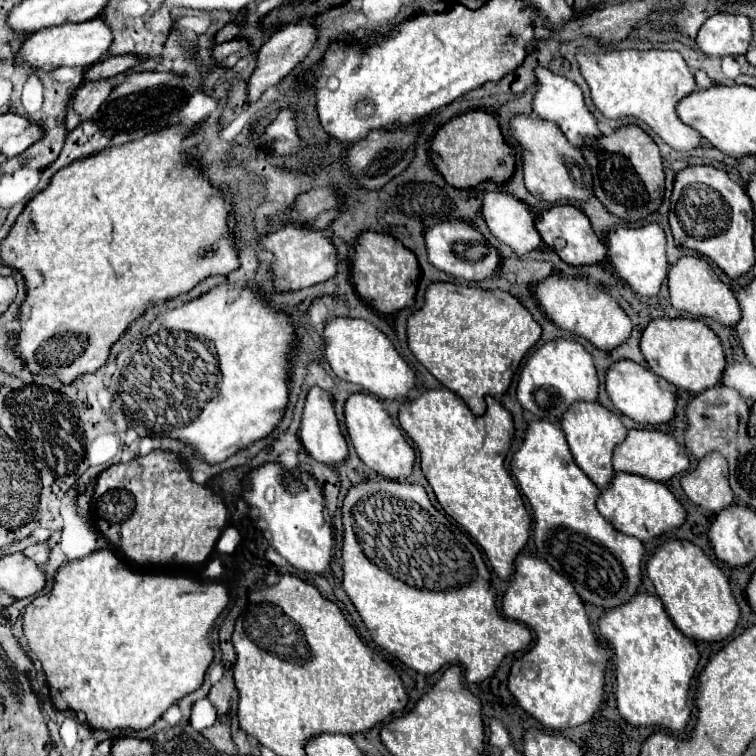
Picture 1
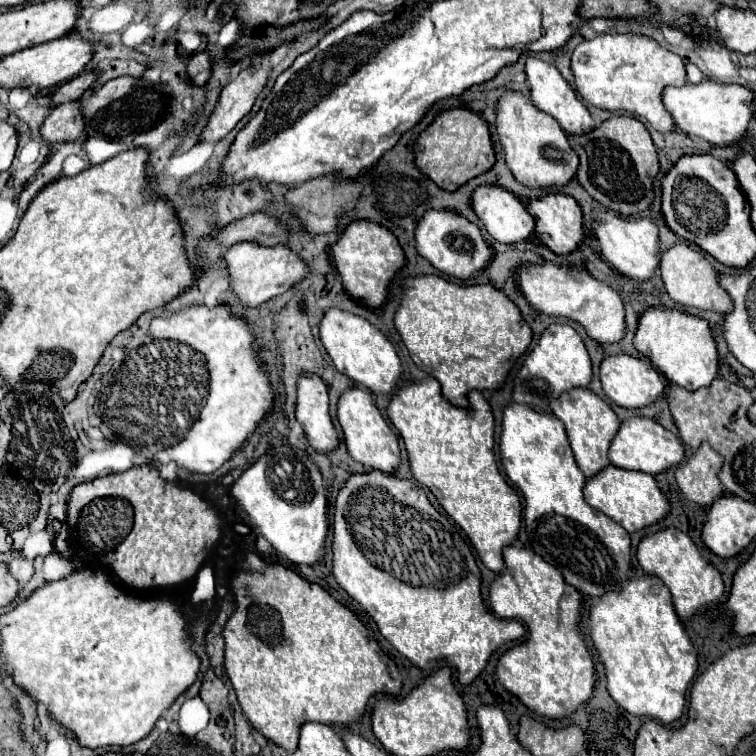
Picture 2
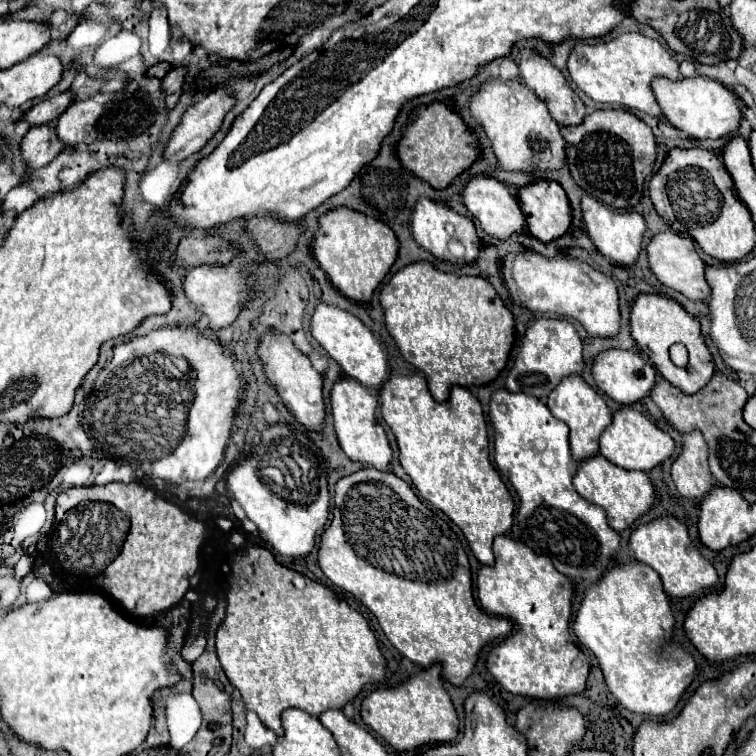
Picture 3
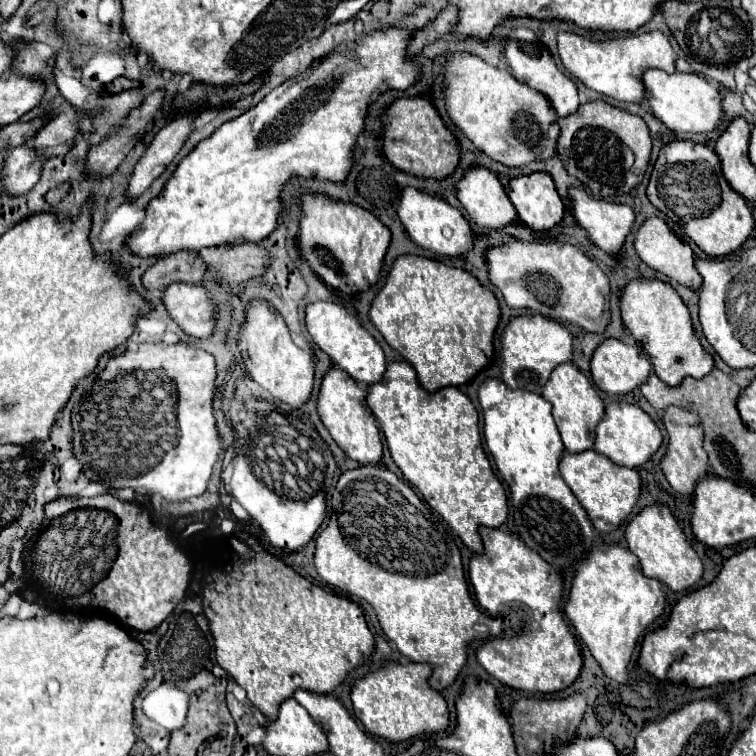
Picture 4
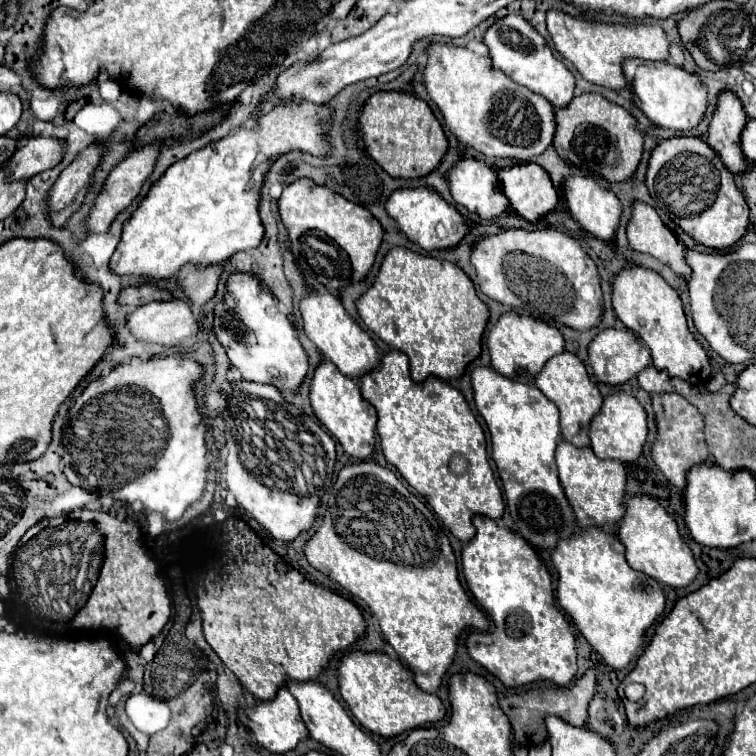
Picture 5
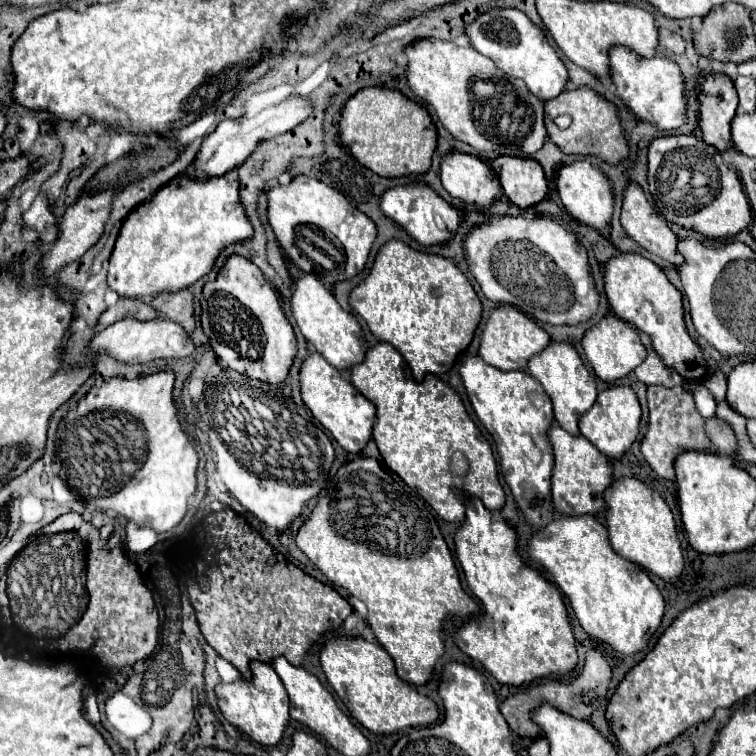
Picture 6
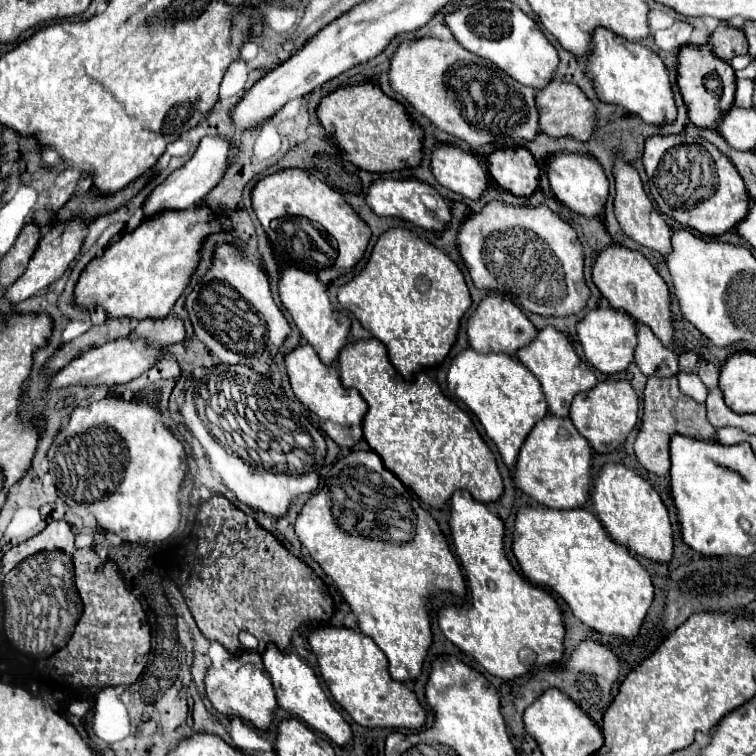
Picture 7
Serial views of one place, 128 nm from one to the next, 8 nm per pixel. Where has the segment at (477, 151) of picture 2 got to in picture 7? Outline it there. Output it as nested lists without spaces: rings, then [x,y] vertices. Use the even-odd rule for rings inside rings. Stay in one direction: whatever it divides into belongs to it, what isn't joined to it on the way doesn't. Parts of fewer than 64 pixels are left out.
[[[364,82],[330,92],[320,100],[316,116],[344,160],[360,170],[396,172],[414,168],[422,160],[422,128],[406,114],[400,102],[388,98],[376,84]]]

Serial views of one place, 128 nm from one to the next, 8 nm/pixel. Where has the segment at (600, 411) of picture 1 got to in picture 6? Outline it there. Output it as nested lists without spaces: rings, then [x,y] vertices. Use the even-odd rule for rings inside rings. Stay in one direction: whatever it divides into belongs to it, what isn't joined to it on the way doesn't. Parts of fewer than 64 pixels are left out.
[[[552,340],[540,354],[532,356],[528,360],[528,372],[534,376],[546,390],[546,394],[552,400],[554,406],[554,418],[556,422],[570,434],[580,434],[578,432],[578,416],[588,410],[594,400],[596,400],[596,380],[590,376],[586,370],[582,358],[574,350],[570,342],[556,342]]]

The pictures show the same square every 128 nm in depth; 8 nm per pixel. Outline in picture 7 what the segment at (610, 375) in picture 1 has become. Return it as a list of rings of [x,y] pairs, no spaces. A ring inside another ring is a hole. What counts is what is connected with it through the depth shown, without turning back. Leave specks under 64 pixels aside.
[[[594,308],[590,310],[576,326],[578,340],[584,348],[586,360],[604,374],[624,372],[632,362],[632,354],[636,348],[636,322],[622,310],[614,308]]]

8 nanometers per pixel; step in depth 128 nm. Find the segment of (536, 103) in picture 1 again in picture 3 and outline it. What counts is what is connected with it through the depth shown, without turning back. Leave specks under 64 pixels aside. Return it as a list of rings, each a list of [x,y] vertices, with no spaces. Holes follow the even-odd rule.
[[[522,48],[520,50],[520,60],[518,60],[518,70],[520,70],[520,78],[522,82],[526,82],[528,88],[532,88],[532,92],[540,94],[540,98],[546,102],[552,118],[560,124],[560,126],[574,126],[580,124],[586,116],[586,108],[582,104],[582,100],[578,98],[578,94],[568,86],[566,78],[562,76],[562,72],[544,56],[540,56],[538,52],[530,50],[530,48]]]

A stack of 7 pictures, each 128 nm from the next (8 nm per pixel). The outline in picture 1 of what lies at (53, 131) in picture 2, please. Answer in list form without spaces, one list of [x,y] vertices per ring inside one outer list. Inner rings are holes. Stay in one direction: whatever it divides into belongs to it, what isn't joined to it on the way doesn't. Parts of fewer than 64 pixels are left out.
[[[98,80],[92,84],[82,84],[74,98],[72,98],[72,110],[80,116],[80,122],[90,120],[94,116],[94,112],[100,108],[100,104],[108,98],[112,90],[112,82],[110,80]]]

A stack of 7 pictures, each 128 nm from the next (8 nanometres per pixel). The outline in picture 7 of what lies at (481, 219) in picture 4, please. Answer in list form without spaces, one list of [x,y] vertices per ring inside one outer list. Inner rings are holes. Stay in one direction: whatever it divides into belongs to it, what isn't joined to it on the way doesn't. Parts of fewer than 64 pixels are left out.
[[[440,144],[432,150],[432,174],[448,190],[478,200],[482,190],[488,186],[488,176],[482,164],[470,152],[458,146]]]

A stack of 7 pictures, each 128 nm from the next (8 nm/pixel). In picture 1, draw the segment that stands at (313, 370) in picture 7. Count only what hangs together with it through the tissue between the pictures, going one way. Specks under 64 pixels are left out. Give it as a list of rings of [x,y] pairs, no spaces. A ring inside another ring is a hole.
[[[358,392],[352,394],[346,404],[344,404],[344,416],[346,416],[346,428],[348,428],[348,436],[350,442],[358,454],[358,458],[372,468],[374,472],[378,472],[384,478],[406,478],[412,472],[412,464],[414,464],[414,448],[404,440],[402,430],[394,426],[392,418],[386,414],[386,410],[382,408],[382,402],[378,398],[374,398],[372,394],[366,392]]]

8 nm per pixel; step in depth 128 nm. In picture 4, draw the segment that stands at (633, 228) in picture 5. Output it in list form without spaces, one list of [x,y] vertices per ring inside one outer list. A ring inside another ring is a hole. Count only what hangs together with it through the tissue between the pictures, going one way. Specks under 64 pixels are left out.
[[[652,216],[640,226],[640,230],[636,232],[636,238],[634,238],[634,248],[636,248],[636,254],[642,258],[642,262],[646,262],[650,268],[670,276],[672,280],[676,280],[676,282],[680,282],[692,290],[698,290],[702,286],[702,276],[694,268],[694,252],[692,252],[690,244],[682,242],[668,228],[668,224],[662,218]]]

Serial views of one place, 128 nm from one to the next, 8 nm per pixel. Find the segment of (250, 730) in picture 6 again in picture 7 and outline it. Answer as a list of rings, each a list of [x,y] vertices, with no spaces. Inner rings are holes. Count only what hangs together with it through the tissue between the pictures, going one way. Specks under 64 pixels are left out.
[[[240,650],[238,656],[232,654],[222,668],[210,666],[204,674],[204,686],[206,686],[206,696],[212,702],[212,706],[226,714],[226,716],[236,716],[242,720],[252,722],[256,728],[266,730],[272,722],[274,710],[276,710],[276,696],[272,692],[272,682],[268,672],[262,666],[260,654],[258,652],[246,652]]]

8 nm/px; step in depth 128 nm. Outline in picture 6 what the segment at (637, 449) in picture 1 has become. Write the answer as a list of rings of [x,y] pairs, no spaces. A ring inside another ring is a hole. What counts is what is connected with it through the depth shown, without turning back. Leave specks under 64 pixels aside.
[[[612,386],[598,392],[598,398],[592,404],[592,408],[580,416],[578,428],[582,436],[586,436],[594,446],[598,446],[600,454],[608,458],[620,458],[638,436],[640,416],[642,410],[634,390],[630,386]]]

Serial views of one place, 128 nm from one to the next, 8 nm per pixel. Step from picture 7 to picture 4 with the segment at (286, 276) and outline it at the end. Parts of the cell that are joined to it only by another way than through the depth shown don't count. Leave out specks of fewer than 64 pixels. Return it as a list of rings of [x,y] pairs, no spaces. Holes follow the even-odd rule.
[[[314,302],[306,306],[306,328],[312,340],[330,356],[330,360],[348,372],[354,380],[364,384],[374,384],[382,378],[386,370],[386,356],[380,348],[380,344],[358,324],[356,316],[350,314],[344,306],[336,302]]]

